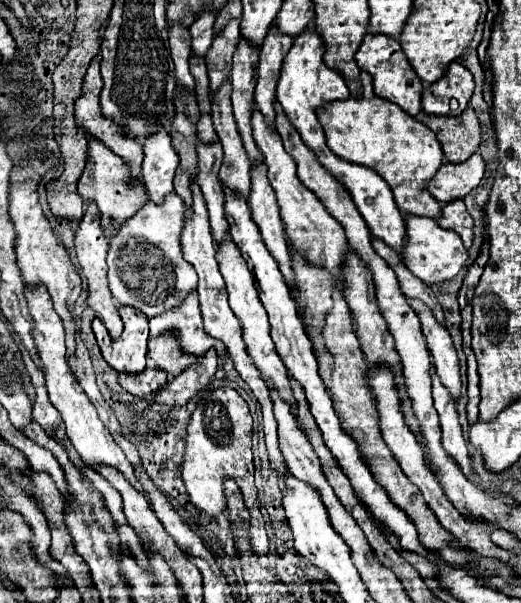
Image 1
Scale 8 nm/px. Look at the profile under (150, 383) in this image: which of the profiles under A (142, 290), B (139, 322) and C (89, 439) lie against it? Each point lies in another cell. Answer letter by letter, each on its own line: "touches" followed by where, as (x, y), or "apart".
A: apart
B: touches (134, 374)
C: apart

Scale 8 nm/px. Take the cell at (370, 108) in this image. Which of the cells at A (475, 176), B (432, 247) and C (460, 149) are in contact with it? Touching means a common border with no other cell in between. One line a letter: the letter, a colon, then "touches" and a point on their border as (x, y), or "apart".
A: touches (429, 182)
B: touches (421, 216)
C: touches (435, 136)

